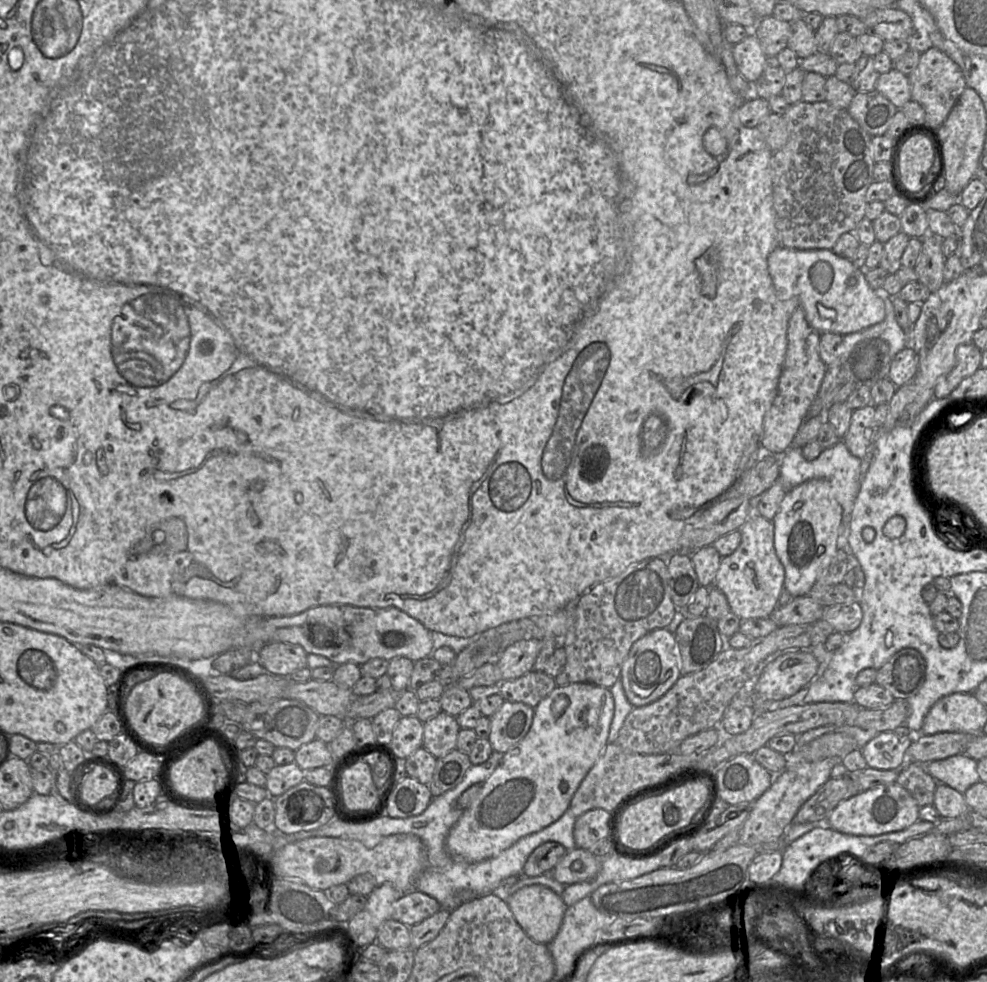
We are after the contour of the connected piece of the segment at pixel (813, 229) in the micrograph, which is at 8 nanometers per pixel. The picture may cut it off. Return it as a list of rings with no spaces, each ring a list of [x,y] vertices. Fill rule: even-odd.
[[[800,101],[790,105],[788,110],[782,115],[788,132],[786,145],[772,156],[772,184],[773,184],[773,204],[776,211],[776,226],[782,246],[797,250],[828,249],[831,250],[839,237],[844,233],[854,233],[858,223],[865,217],[866,192],[873,181],[873,169],[875,161],[871,145],[870,136],[848,113],[847,109],[837,109],[827,101],[808,103]]]

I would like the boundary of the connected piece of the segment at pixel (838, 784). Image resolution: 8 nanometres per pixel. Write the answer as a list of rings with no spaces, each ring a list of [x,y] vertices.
[[[849,772],[841,778],[830,778],[801,806],[793,823],[826,824],[830,813],[841,801],[858,793]]]

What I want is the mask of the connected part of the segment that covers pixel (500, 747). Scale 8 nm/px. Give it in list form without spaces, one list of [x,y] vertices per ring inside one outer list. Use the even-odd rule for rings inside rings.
[[[505,701],[491,716],[489,741],[493,751],[506,753],[528,732],[534,708],[520,702]]]

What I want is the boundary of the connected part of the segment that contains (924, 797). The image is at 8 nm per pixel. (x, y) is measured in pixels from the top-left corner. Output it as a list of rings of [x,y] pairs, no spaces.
[[[907,761],[899,770],[895,781],[906,789],[919,807],[933,805],[937,781],[927,772],[926,764]]]

